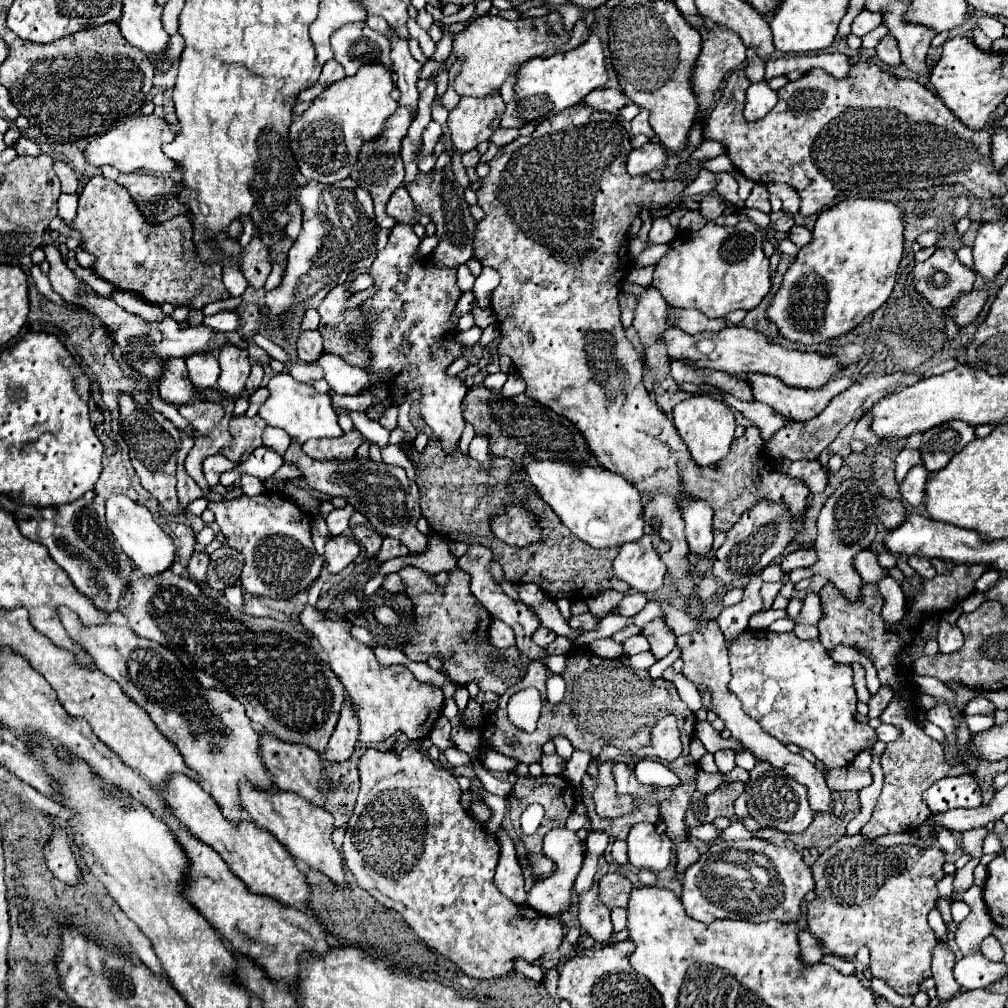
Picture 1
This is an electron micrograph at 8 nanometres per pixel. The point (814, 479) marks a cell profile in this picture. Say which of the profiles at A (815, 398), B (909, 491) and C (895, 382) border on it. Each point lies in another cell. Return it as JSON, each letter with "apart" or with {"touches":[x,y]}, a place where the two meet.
{"A":"apart","B":"apart","C":{"touches":[796,460]}}

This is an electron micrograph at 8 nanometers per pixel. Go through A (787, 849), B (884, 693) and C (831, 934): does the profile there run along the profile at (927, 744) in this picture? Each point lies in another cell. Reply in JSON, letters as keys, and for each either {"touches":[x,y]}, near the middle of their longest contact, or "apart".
{"A":"apart","B":{"touches":[887,706]},"C":{"touches":[866,837]}}

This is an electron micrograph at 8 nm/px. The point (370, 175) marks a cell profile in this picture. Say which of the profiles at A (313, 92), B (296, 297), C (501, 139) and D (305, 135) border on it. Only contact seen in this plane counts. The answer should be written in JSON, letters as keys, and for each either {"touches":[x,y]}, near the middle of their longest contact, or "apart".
{"A":"apart","B":{"touches":[372,203]},"C":"apart","D":{"touches":[370,139]}}

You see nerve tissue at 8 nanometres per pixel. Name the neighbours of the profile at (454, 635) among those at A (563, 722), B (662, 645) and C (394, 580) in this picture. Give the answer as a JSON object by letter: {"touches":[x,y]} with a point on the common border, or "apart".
{"A":{"touches":[515,684]},"B":"apart","C":{"touches":[402,581]}}

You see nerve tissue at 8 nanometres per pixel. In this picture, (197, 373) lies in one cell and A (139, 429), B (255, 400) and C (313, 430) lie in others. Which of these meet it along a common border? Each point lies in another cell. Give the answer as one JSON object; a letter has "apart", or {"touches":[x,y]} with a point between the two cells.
{"A":"apart","B":"apart","C":"apart"}

